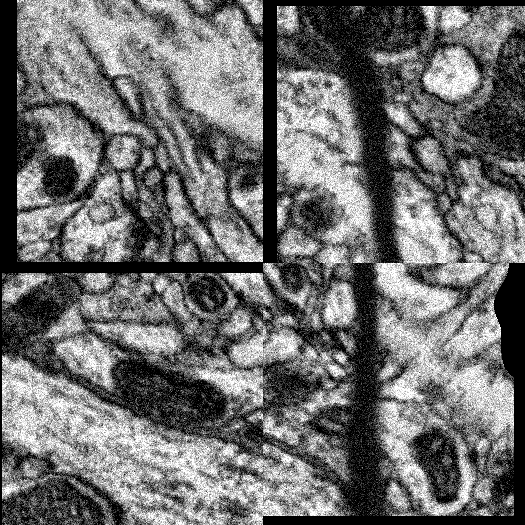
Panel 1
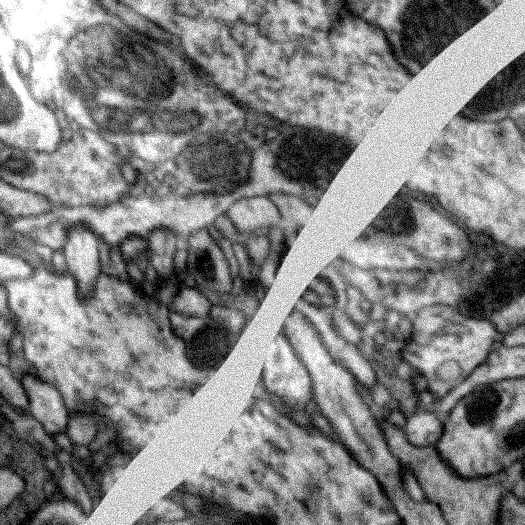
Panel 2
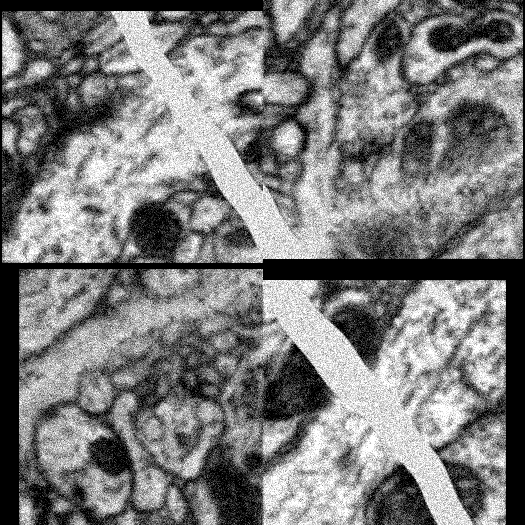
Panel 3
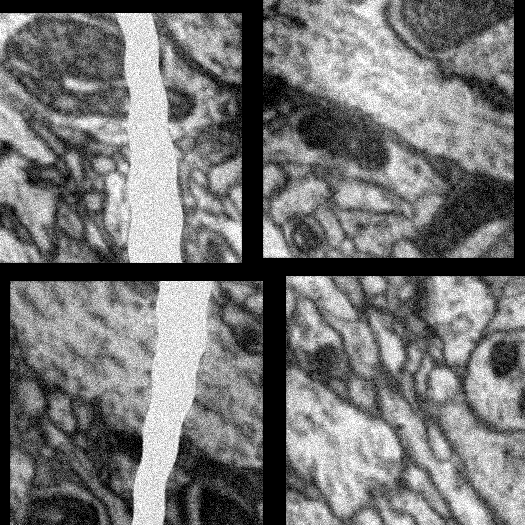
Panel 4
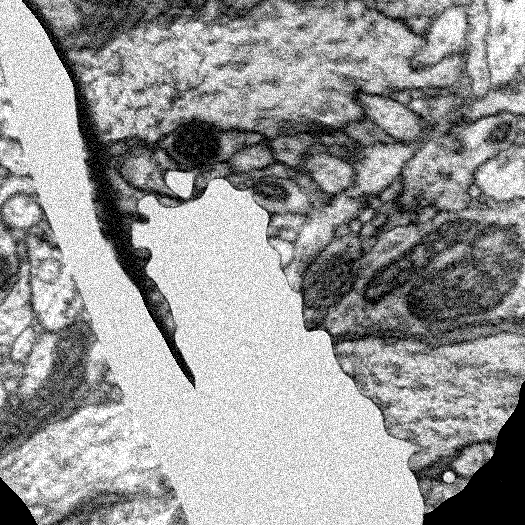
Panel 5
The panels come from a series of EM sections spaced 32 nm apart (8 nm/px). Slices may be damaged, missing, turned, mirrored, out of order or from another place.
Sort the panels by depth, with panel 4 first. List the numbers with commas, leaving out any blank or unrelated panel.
4, 1, 5, 2, 3

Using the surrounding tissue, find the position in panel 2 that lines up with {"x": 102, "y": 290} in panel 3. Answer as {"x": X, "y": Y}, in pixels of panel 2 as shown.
{"x": 315, "y": 433}

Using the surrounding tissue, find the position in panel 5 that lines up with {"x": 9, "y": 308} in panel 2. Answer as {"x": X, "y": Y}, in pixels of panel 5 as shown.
{"x": 401, "y": 26}

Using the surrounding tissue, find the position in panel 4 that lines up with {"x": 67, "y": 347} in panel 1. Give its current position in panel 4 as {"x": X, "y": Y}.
{"x": 427, "y": 183}

